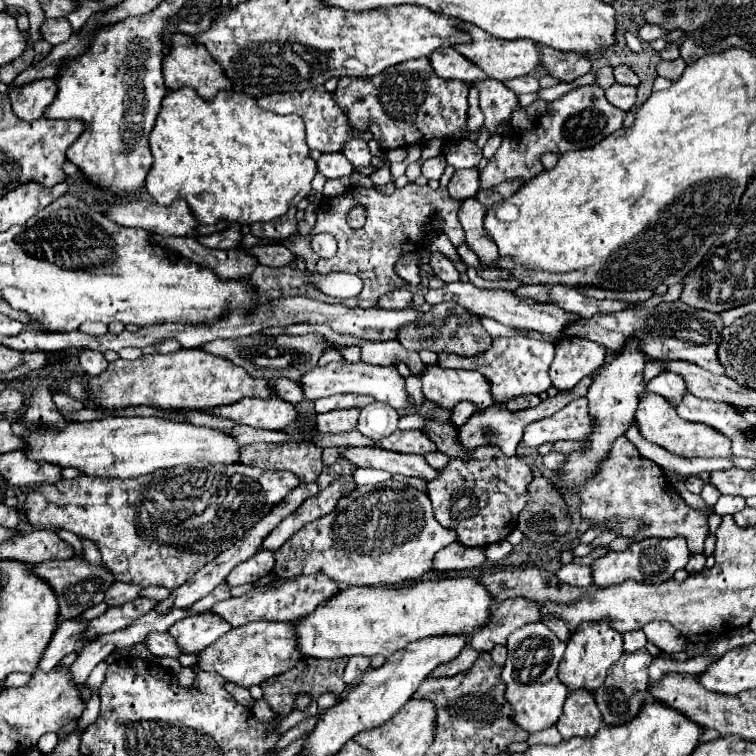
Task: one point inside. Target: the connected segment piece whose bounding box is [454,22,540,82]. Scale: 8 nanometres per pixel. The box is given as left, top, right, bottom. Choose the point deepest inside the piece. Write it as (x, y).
(502, 59)

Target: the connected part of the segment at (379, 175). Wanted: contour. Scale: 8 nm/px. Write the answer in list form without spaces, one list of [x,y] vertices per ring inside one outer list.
[[[384,164],[380,170],[376,170],[376,172],[372,172],[372,174],[370,174],[370,180],[372,180],[376,186],[392,182],[392,174],[390,174],[390,168]]]

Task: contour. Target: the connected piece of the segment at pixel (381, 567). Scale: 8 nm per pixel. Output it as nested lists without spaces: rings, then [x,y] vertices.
[[[358,486],[328,514],[298,530],[276,550],[276,580],[300,574],[324,572],[342,586],[394,586],[418,580],[432,568],[434,554],[456,542],[456,532],[440,528],[432,514],[430,498],[406,486],[402,490],[384,486]]]

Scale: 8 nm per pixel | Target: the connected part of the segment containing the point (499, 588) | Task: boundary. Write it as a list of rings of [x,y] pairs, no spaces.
[[[524,568],[524,570],[500,570],[494,574],[486,574],[480,580],[486,590],[490,592],[490,596],[494,600],[508,600],[508,598],[528,598],[532,602],[574,602],[578,600],[582,594],[590,594],[594,590],[598,590],[596,584],[588,586],[588,588],[574,588],[568,586],[560,580],[556,580],[556,576],[544,568]]]

